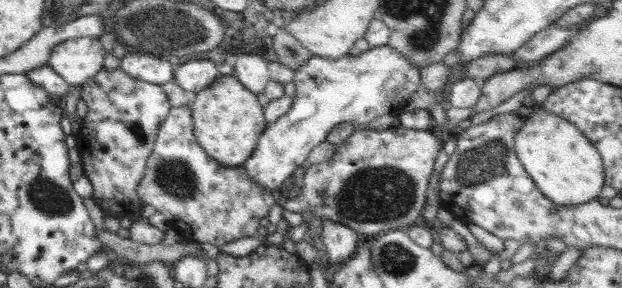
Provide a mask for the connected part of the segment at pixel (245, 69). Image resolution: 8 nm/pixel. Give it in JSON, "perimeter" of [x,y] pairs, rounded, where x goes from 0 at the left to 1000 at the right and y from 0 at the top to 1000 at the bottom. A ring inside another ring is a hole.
{"perimeter":[[[386,184],[379,191],[376,264],[407,326],[420,326],[434,278],[431,219],[413,184]]]}

